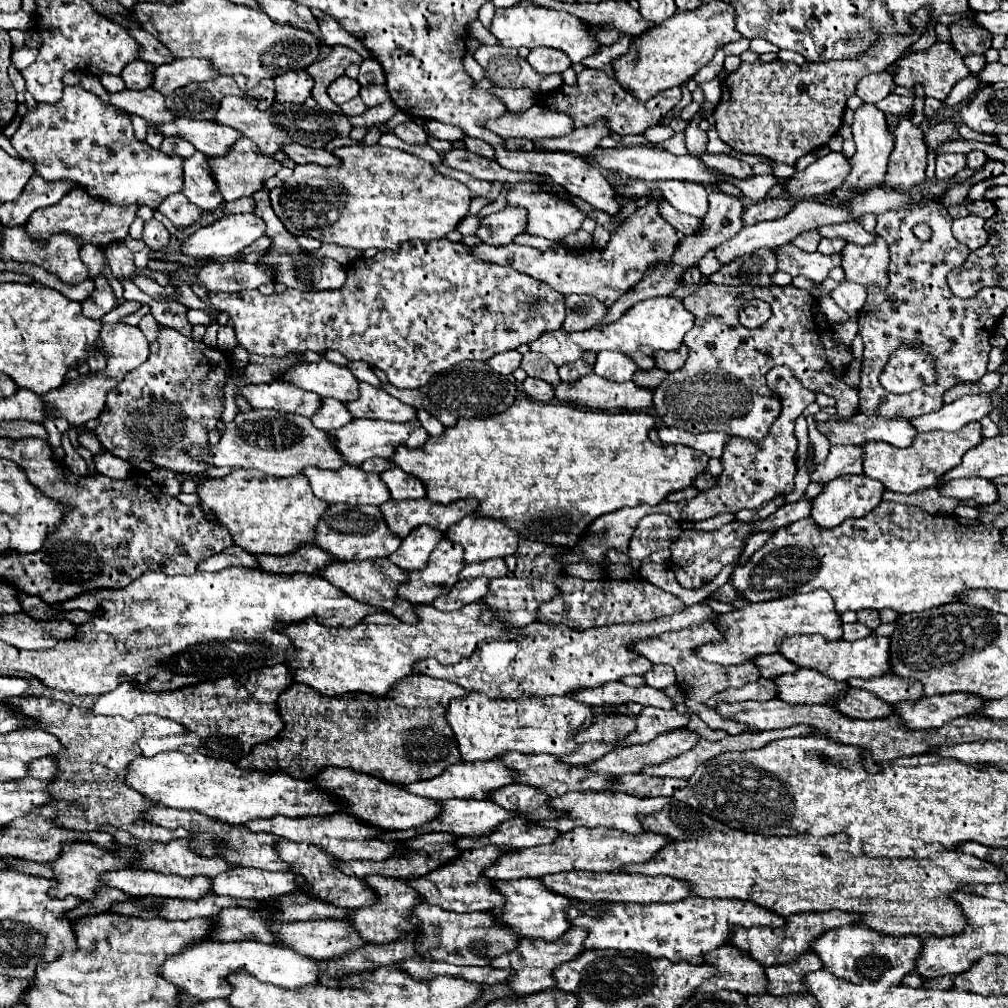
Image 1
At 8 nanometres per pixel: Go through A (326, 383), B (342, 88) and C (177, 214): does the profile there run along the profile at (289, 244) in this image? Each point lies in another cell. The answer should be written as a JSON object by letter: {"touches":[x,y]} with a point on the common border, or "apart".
{"A":"apart","B":"apart","C":"apart"}

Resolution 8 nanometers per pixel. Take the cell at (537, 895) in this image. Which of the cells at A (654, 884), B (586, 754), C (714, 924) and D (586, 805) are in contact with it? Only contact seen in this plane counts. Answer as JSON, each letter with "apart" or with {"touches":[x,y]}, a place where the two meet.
{"A":{"touches":[555,892]},"B":"apart","C":{"touches":[576,918]},"D":"apart"}

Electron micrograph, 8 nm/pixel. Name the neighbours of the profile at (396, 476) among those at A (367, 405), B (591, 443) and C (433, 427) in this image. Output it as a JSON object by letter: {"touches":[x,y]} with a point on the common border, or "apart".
{"A":"apart","B":{"touches":[415,477]},"C":"apart"}

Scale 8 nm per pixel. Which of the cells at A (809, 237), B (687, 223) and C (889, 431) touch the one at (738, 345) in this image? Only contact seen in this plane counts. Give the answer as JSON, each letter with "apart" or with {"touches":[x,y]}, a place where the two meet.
{"A":"apart","B":"apart","C":{"touches":[848,418]}}

